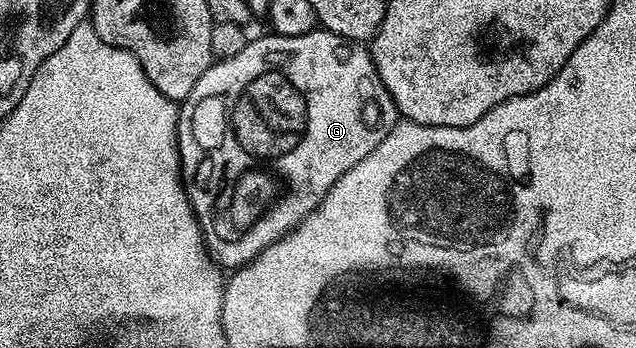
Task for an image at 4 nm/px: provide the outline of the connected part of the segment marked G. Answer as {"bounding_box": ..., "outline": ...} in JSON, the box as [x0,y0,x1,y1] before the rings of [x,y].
{"bounding_box":[176,28,398,268],"outline":[[[323,28],[314,29],[302,36],[282,36],[268,32],[265,38],[253,37],[246,42],[242,52],[213,61],[212,67],[204,73],[202,80],[194,84],[190,96],[184,99],[178,113],[180,123],[176,125],[176,141],[180,147],[180,172],[188,192],[188,202],[200,221],[208,253],[224,268],[245,266],[255,260],[266,247],[293,230],[301,218],[305,218],[328,195],[328,189],[339,178],[350,172],[350,168],[354,168],[358,160],[366,160],[366,156],[374,152],[374,148],[378,148],[382,140],[386,140],[386,136],[396,127],[398,121],[396,105],[386,84],[378,76],[369,47]]]}

